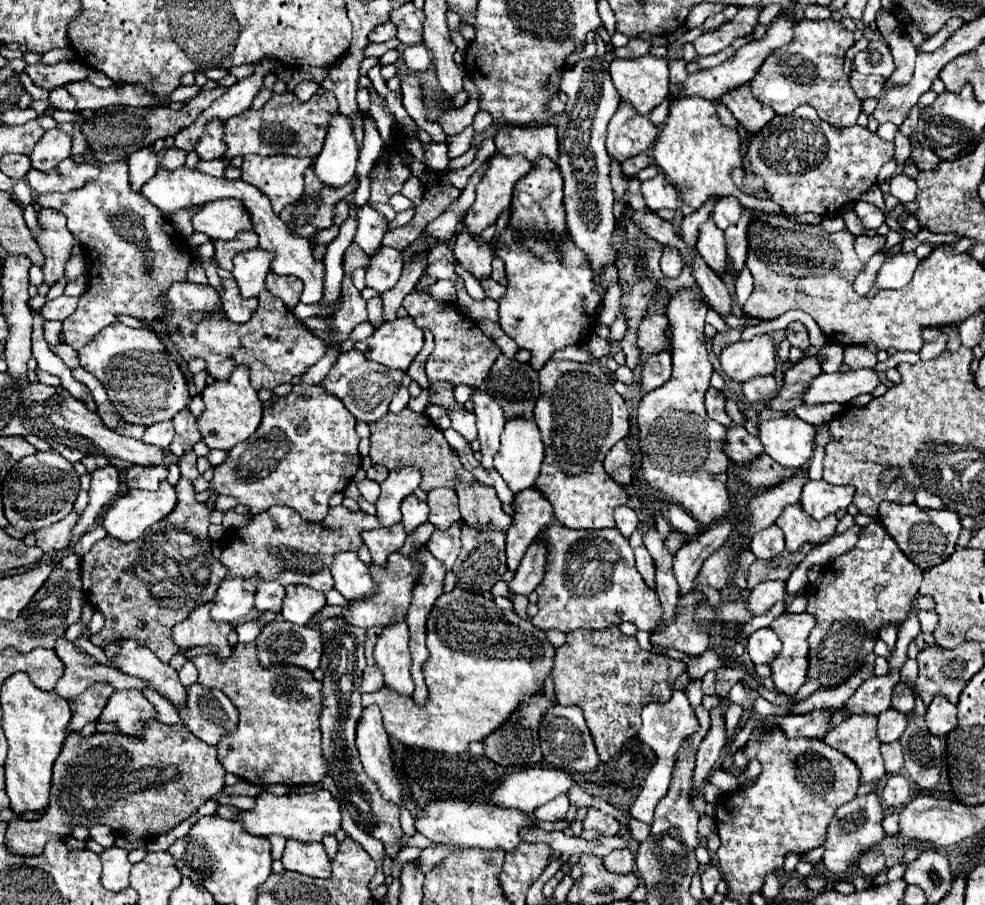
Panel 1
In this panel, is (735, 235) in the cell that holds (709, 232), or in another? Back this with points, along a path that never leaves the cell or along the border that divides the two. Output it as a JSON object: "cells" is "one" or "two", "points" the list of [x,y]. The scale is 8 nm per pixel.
{"cells":"two","points":[[724,232],[728,257],[728,266],[726,272]]}

